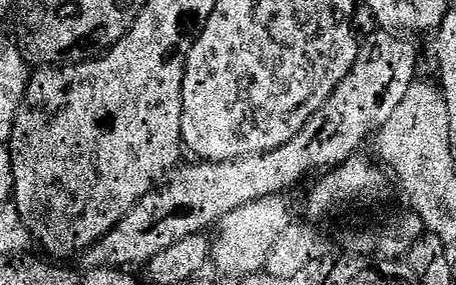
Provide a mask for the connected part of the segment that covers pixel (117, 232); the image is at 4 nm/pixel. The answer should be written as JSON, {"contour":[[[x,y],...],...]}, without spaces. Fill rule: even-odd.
{"contour":[[[379,28],[378,31],[364,37],[361,42],[354,66],[346,78],[332,93],[330,99],[318,112],[305,122],[304,129],[286,145],[259,157],[243,158],[238,161],[197,162],[196,165],[183,164],[174,169],[164,182],[154,187],[145,196],[136,201],[129,212],[107,230],[100,238],[85,248],[87,268],[123,268],[137,260],[148,263],[157,253],[166,250],[175,242],[195,236],[210,223],[215,224],[221,217],[246,203],[260,198],[281,194],[284,188],[300,180],[310,169],[329,164],[335,167],[344,164],[353,156],[371,127],[380,129],[402,103],[412,84],[418,81],[416,75],[416,49],[407,41],[407,36],[399,32]]]}

